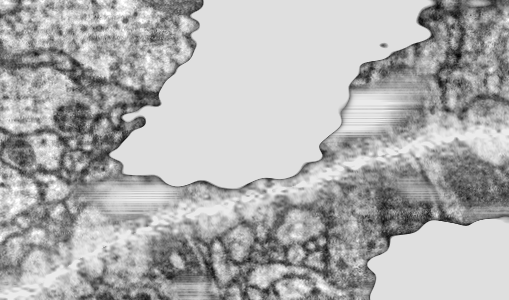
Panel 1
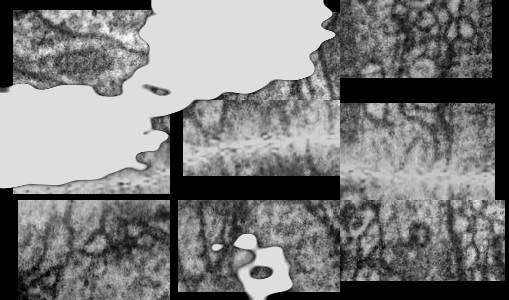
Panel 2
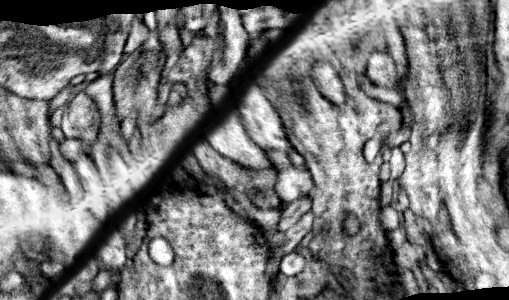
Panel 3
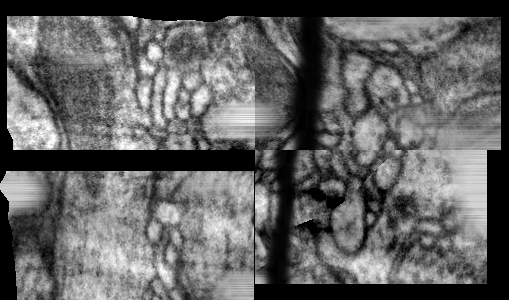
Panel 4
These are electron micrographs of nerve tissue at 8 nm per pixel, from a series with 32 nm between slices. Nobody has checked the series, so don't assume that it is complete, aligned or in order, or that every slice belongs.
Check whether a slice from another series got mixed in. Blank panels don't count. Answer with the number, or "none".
1

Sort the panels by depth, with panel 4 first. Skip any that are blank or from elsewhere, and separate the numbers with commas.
4, 3, 2

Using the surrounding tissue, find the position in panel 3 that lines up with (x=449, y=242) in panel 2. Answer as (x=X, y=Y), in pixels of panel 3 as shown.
(x=381, y=237)

